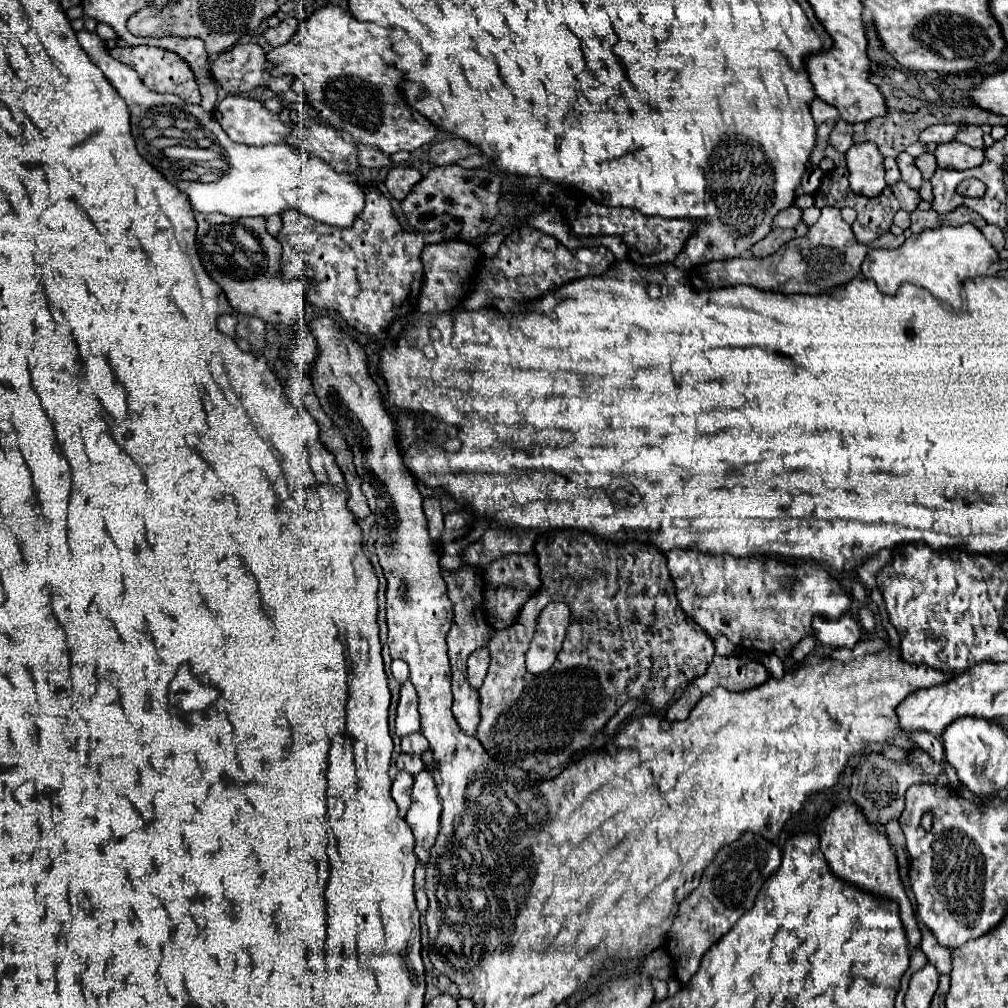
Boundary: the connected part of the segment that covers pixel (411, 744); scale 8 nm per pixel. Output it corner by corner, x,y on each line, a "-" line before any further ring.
421,732
409,734
401,740
401,750
405,754
413,754
413,756
421,756
423,752
429,750
429,742
425,742
425,736

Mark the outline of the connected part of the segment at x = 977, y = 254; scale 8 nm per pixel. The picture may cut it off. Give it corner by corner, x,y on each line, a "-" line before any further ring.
963,224
963,226
939,226
939,228
935,228
935,230
925,230
925,232
921,232
921,234
909,236
909,238
907,238
899,248
895,248
895,250
883,250
883,248
869,250
869,254
867,254
865,262
863,262
863,276
865,276
867,280
873,280
873,282
879,286
879,290
885,292
885,294
895,294
897,288
899,288
903,282
909,282
909,284
927,288
935,298
939,298
941,302
945,302
945,304
949,304
951,308
957,310
957,308
961,308
961,288
963,288
963,280
971,280
971,278
977,278
977,276
995,276
995,274
1001,270
1001,264
1007,264
1007,262
1001,262
1001,260
999,260
999,256
997,256
997,252
993,250
993,246
989,246
989,242
985,240
985,236
983,236
975,226
971,226
971,224

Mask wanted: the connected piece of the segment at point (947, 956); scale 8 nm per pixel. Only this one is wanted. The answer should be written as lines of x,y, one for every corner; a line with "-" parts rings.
917,922
919,929
923,932
923,942
921,942
921,950
927,954
927,960
931,964
935,964
935,968
939,970
939,974
949,974
951,972
951,950
937,944
937,940
933,938
933,934
922,923

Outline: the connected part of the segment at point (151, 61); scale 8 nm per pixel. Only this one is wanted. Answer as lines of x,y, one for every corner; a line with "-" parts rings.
115,46
115,48
109,50
109,54
115,60
131,66
139,74
139,78
143,80
143,84
149,90
159,92
159,94
175,94
181,100
191,102
191,104
199,104
201,102
199,88
197,88
197,82
193,78
191,68
175,52
163,50
163,48
153,48
153,46

